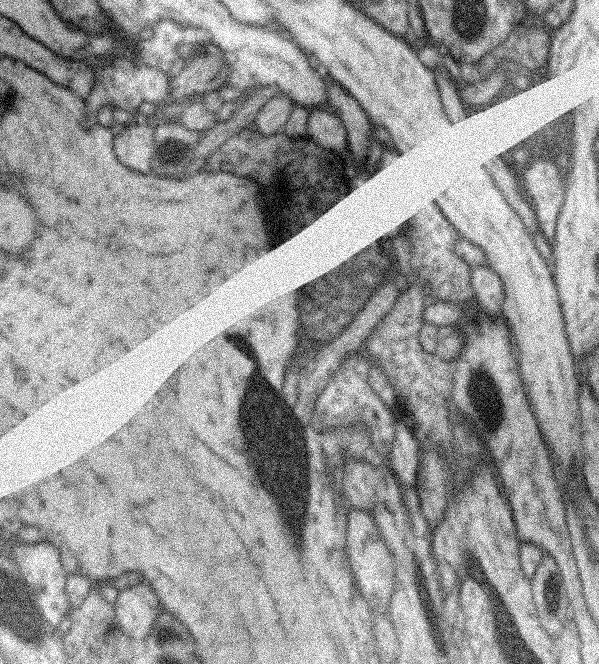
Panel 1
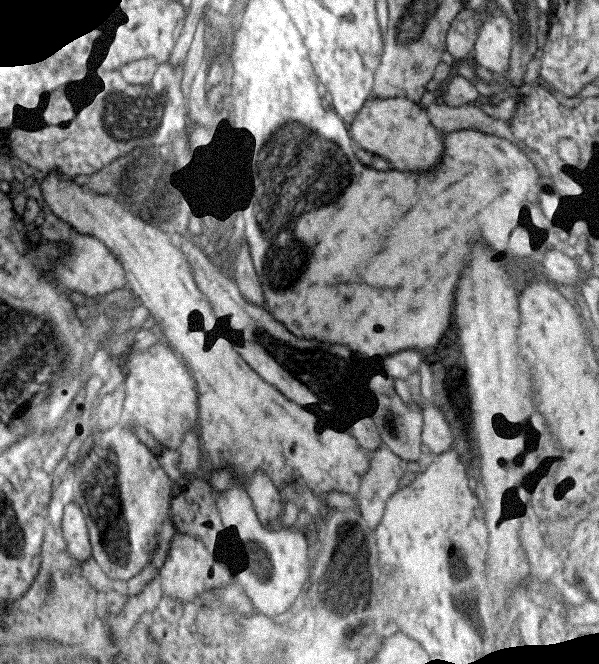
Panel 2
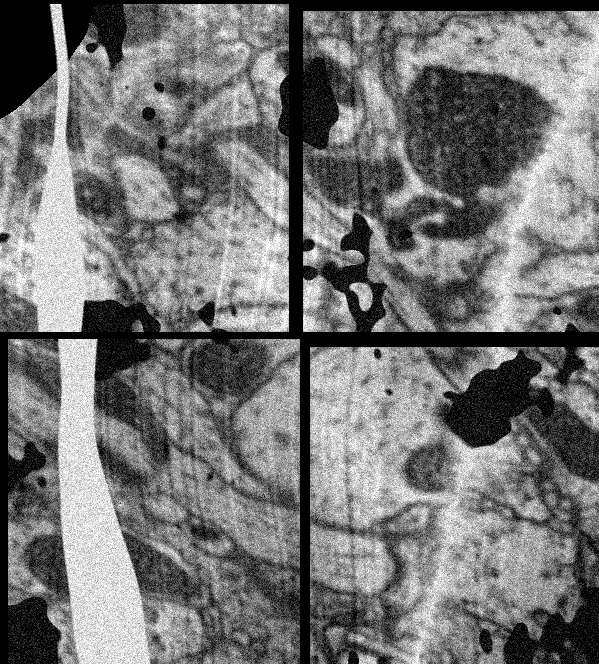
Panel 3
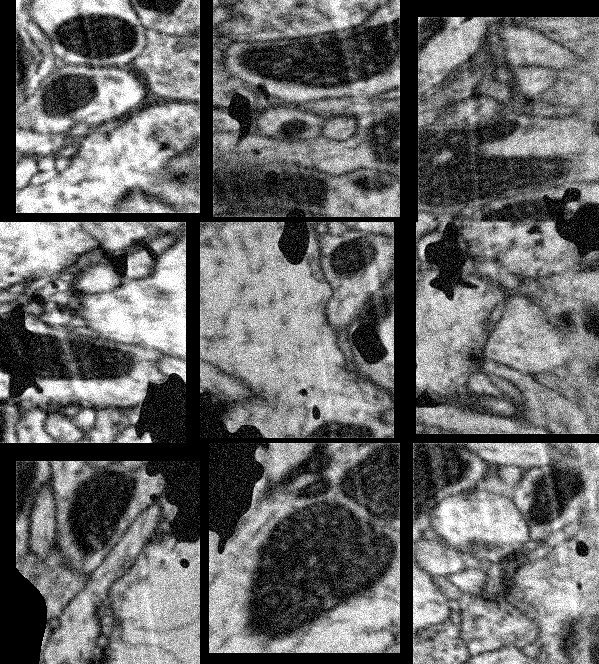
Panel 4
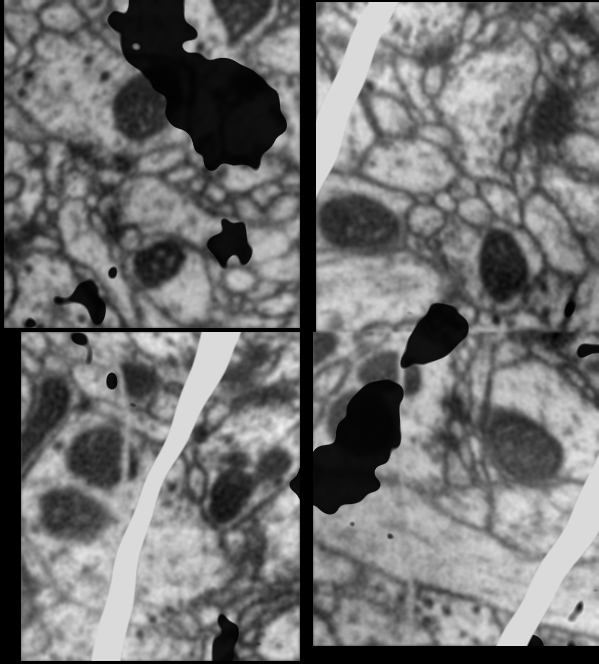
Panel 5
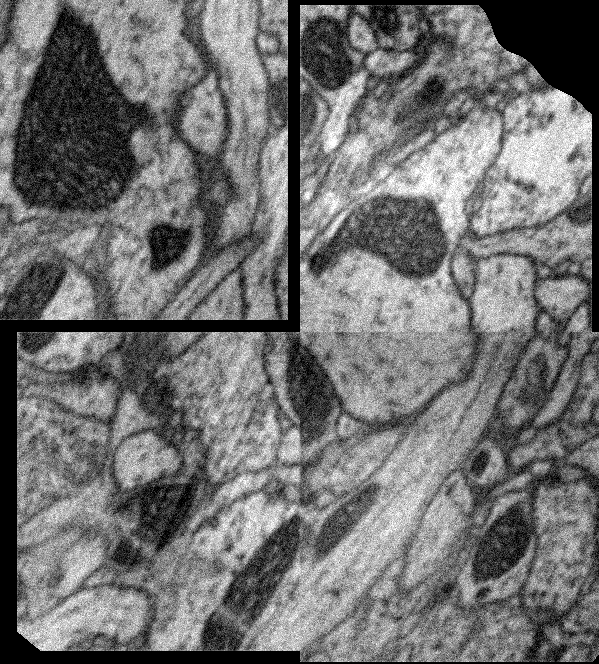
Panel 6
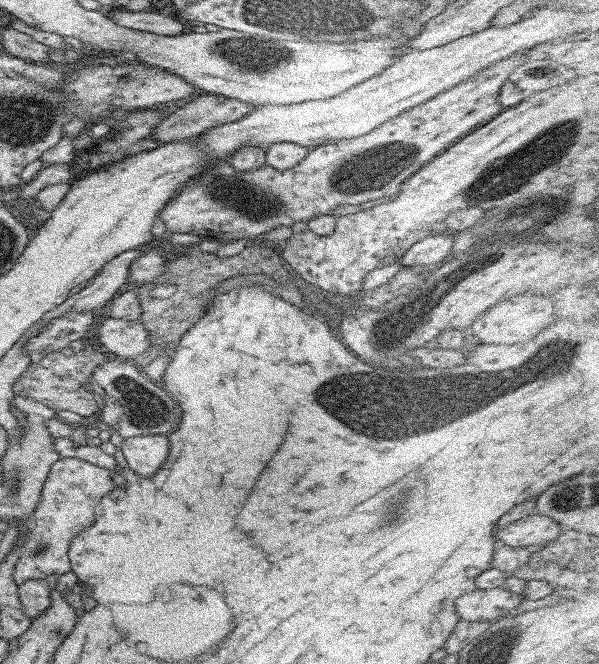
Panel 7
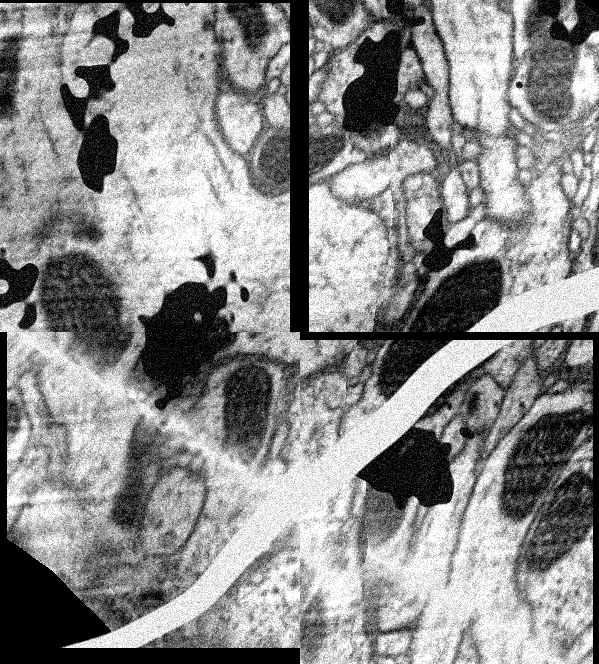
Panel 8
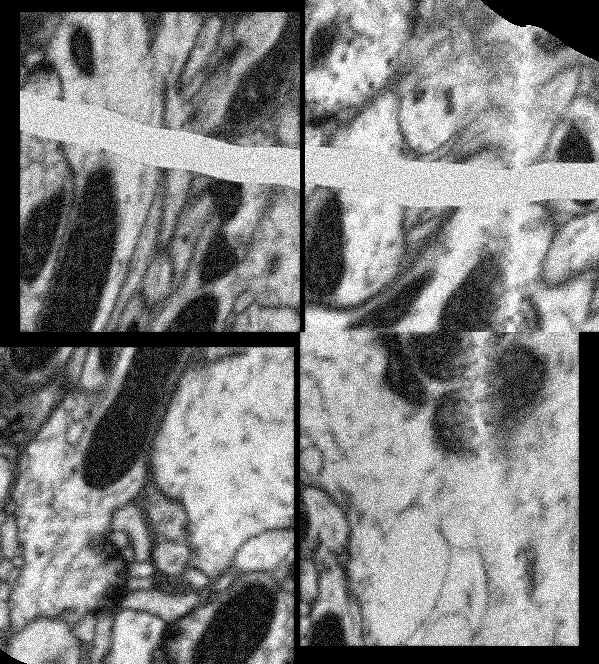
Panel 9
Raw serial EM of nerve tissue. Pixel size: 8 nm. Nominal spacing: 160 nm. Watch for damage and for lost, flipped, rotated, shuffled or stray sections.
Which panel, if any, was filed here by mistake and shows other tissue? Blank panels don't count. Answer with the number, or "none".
5

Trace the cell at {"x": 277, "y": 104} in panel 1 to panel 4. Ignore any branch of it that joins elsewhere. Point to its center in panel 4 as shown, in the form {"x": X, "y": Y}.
{"x": 219, "y": 384}

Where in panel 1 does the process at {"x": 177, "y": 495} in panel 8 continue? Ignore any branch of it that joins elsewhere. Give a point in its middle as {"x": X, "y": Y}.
{"x": 370, "y": 561}

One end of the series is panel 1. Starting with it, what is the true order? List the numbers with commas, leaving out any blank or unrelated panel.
1, 7, 8, 9, 4, 3, 6, 2

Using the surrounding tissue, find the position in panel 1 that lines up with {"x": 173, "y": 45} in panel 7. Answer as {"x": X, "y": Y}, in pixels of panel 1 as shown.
{"x": 587, "y": 191}

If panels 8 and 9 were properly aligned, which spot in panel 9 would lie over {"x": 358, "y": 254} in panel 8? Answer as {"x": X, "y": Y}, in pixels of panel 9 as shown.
{"x": 231, "y": 491}

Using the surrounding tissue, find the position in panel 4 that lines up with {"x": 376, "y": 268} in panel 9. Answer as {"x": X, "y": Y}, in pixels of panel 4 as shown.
{"x": 422, "y": 352}

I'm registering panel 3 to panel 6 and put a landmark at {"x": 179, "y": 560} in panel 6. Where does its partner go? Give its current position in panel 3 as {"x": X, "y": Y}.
{"x": 17, "y": 225}

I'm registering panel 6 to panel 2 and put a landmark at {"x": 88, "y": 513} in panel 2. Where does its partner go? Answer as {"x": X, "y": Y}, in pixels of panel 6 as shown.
{"x": 14, "y": 290}

